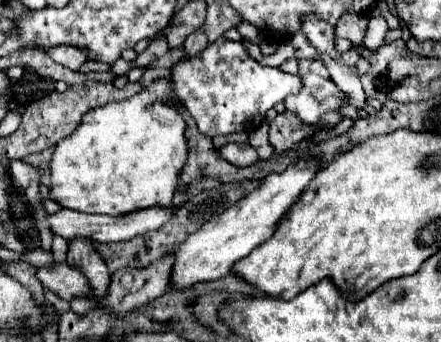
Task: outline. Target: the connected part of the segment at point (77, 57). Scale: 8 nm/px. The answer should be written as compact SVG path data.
M58 45L58 47L52 47L50 59L54 59L56 63L68 69L78 71L80 65L88 59L88 53L84 49L74 49L74 45Z

